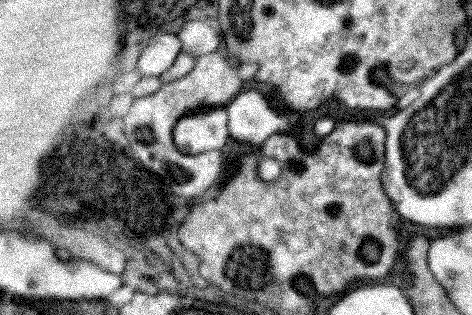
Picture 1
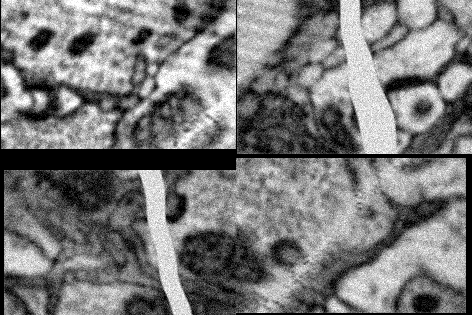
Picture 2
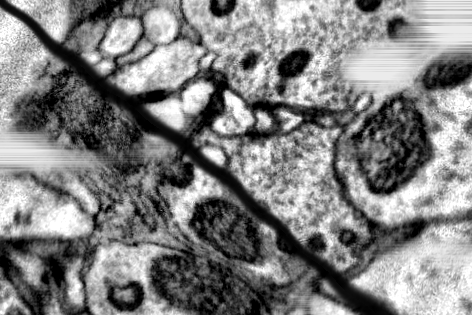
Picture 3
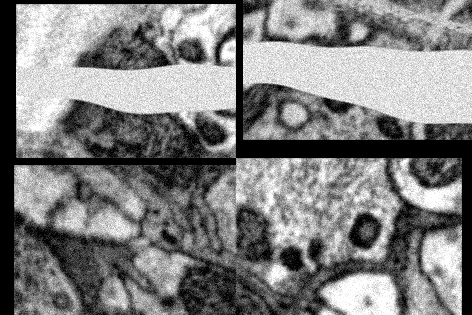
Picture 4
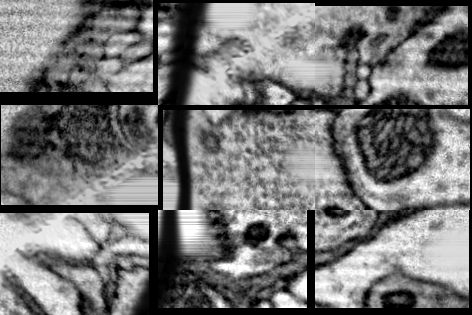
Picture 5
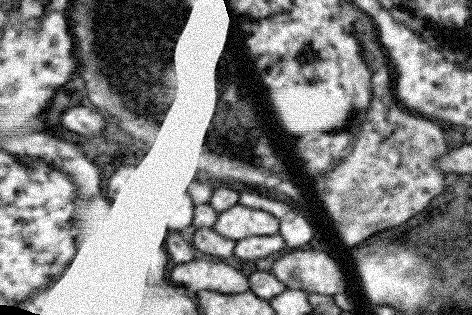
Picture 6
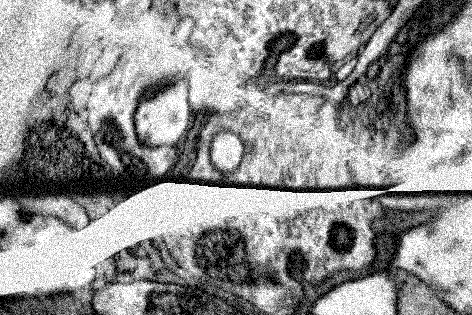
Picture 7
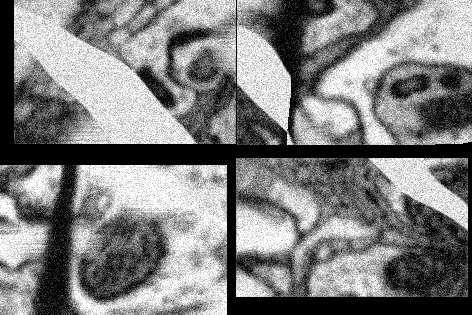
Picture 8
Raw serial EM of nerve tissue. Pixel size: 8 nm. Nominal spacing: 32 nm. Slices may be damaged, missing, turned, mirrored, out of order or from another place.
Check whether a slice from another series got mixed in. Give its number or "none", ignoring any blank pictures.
6

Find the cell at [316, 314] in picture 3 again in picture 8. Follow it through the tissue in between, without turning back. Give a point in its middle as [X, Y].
[336, 118]

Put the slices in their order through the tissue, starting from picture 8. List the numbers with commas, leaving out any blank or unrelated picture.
8, 5, 2, 3, 7, 4, 1

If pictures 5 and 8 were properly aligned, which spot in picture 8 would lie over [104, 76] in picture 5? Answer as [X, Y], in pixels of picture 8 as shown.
[115, 46]

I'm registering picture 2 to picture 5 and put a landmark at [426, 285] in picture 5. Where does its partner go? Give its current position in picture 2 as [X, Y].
[451, 288]

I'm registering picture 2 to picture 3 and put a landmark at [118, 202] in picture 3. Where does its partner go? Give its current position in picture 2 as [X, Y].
[80, 242]

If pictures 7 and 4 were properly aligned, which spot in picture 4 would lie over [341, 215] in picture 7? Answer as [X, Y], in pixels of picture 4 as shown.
[370, 211]

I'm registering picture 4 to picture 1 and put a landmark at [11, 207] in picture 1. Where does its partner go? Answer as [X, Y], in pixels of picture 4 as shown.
[43, 127]

